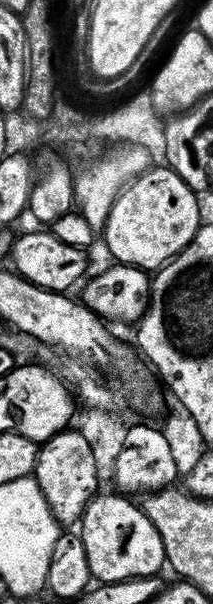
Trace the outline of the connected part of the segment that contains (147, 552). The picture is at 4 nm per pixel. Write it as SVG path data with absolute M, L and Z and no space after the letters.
M96 495L83 511L81 535L91 575L103 584L131 579L133 576L149 576L158 573L159 567L164 567L161 534L157 534L153 522L149 522L138 503L130 504L119 496Z

